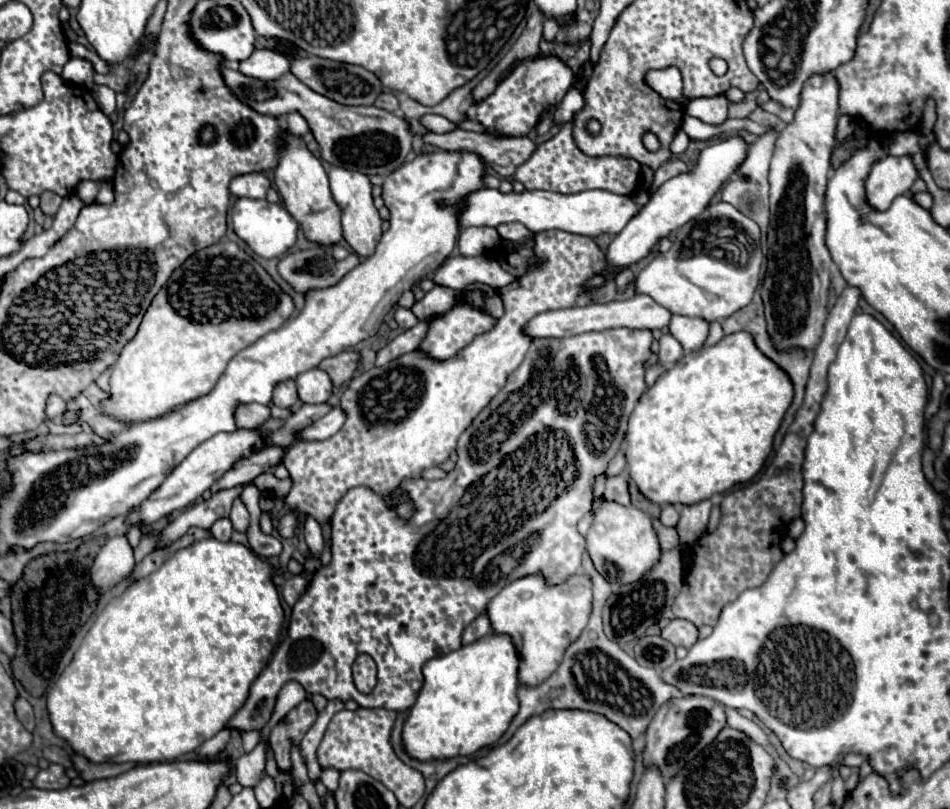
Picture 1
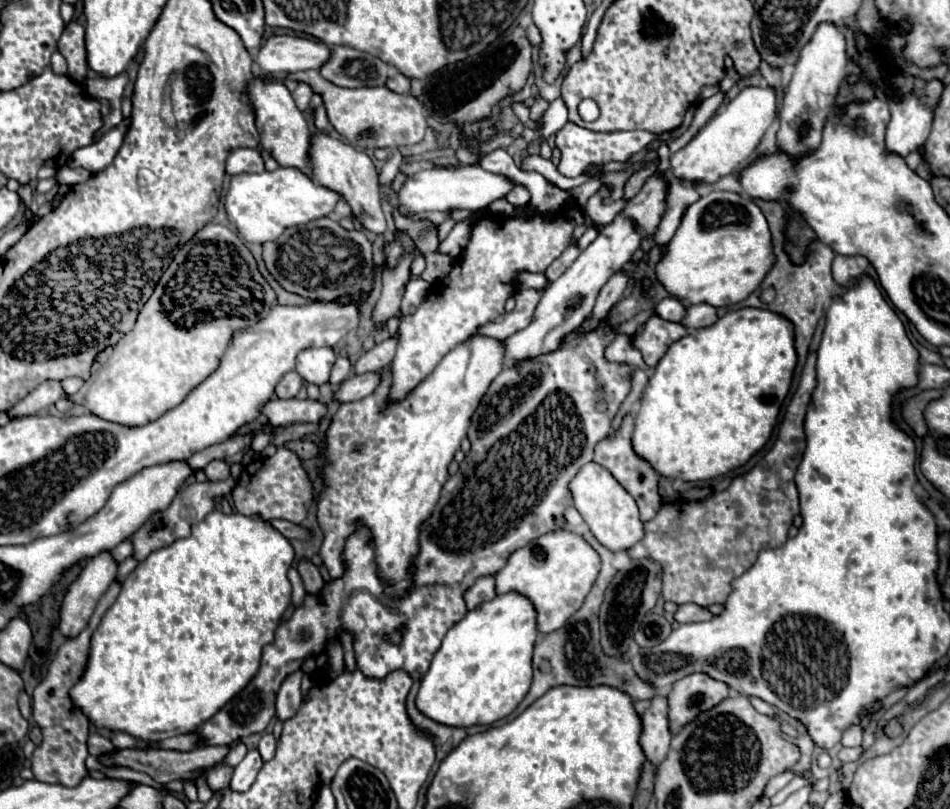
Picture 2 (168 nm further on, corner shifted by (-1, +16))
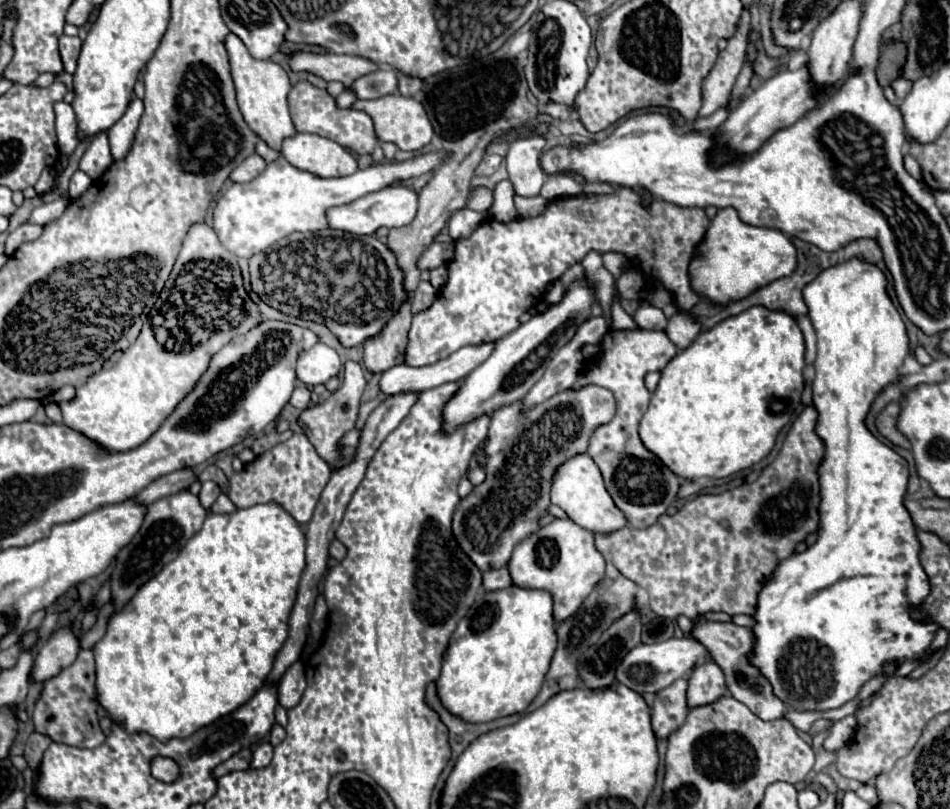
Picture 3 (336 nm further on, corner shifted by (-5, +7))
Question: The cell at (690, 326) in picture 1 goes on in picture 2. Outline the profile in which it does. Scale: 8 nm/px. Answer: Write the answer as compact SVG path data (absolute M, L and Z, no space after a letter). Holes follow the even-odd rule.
M663 298L655 304L655 314L663 320L671 320L671 322L681 322L683 314L685 314L685 304L675 300L675 298Z

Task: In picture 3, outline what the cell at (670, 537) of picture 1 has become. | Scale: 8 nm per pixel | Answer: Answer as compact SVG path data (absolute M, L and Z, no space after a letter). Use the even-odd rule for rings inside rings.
M645 329L609 331L601 341L601 345L603 353L593 361L585 361L583 373L579 375L573 387L589 383L607 387L609 391L615 393L617 413L613 421L595 431L587 453L601 469L607 491L611 493L615 505L625 513L629 525L635 529L645 529L653 525L677 497L679 477L671 473L651 451L647 451L639 439L637 425L645 415L651 397L643 379L649 371L663 369L679 353L679 347L667 337L665 331L645 331Z

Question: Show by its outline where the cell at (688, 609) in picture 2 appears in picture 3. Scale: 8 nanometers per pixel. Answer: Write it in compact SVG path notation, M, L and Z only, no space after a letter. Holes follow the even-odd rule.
M697 615L697 617L693 619L693 623L695 623L695 625L693 625L691 635L693 635L697 641L701 641L701 643L711 651L711 655L715 657L715 663L723 669L725 679L727 679L727 689L729 689L729 693L731 693L737 701L745 703L745 705L747 705L757 717L761 717L763 721L783 717L785 707L783 707L781 701L773 695L771 685L769 685L769 683L765 681L765 677L763 677L755 667L751 667L749 661L747 661L747 655L749 655L749 651L751 651L751 647L753 647L753 633L751 633L751 629L749 629L749 627L739 627L739 625L735 625L735 623L709 621L709 619L705 619L703 615Z

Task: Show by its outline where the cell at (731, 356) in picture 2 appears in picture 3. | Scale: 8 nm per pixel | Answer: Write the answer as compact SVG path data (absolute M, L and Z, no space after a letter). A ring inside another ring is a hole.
M751 307L735 317L727 317L713 329L703 331L661 371L661 381L639 423L639 437L667 469L683 479L725 479L737 471L749 469L767 457L779 431L789 423L793 411L801 403L805 385L801 375L803 365L805 341L791 315L765 307Z

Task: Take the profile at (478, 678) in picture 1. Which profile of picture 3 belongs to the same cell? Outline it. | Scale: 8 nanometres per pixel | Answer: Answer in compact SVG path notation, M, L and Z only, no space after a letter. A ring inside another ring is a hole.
M515 585L491 593L481 591L449 639L441 677L437 681L437 697L441 705L449 705L449 709L453 709L457 717L465 717L465 721L493 721L497 717L521 713L539 693L543 677L549 669L549 661L555 653L555 645L557 635L553 621L553 601L547 591L519 589Z

